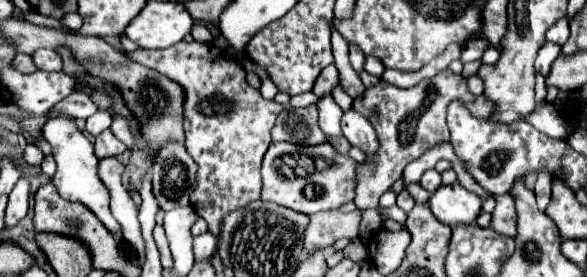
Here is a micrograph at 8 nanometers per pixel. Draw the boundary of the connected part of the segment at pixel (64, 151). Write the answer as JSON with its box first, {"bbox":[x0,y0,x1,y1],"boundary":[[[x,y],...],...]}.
{"bbox":[43,115,123,243],"boundary":[[[63,115],[49,117],[47,123],[45,123],[45,127],[43,127],[43,135],[51,143],[53,157],[57,161],[57,173],[53,177],[53,185],[57,187],[59,195],[63,199],[77,201],[77,203],[83,203],[85,207],[89,207],[95,213],[95,217],[111,231],[111,235],[115,235],[117,241],[123,243],[123,239],[121,239],[121,225],[115,221],[115,217],[111,215],[111,209],[109,209],[109,191],[103,185],[103,181],[99,179],[99,175],[97,175],[97,163],[99,163],[99,159],[93,153],[93,145],[77,129],[75,121],[67,119]]]}

